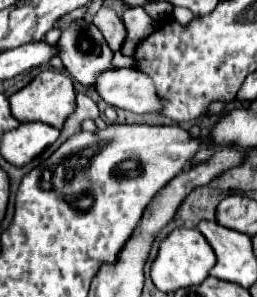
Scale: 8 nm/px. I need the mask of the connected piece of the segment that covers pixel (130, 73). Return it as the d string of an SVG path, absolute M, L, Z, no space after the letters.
M116 68L102 72L96 78L96 90L106 104L134 114L162 114L166 106L166 100L156 94L152 78L140 70Z

